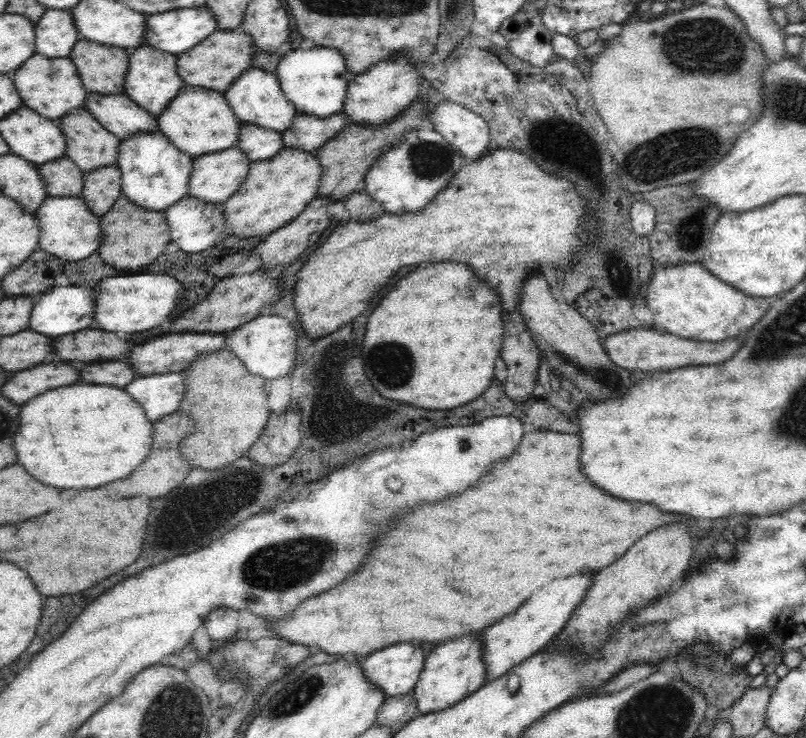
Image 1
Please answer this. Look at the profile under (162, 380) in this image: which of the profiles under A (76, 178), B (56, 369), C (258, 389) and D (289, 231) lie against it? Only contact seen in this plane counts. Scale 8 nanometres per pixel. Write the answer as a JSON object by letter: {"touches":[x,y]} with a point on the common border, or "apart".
{"A":"apart","B":"apart","C":{"touches":[185,390]},"D":"apart"}

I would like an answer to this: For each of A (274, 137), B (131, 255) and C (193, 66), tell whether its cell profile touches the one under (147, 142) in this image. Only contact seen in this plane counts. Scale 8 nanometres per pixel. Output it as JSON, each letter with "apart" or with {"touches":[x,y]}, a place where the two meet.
{"A":"apart","B":{"touches":[140,205]},"C":"apart"}

